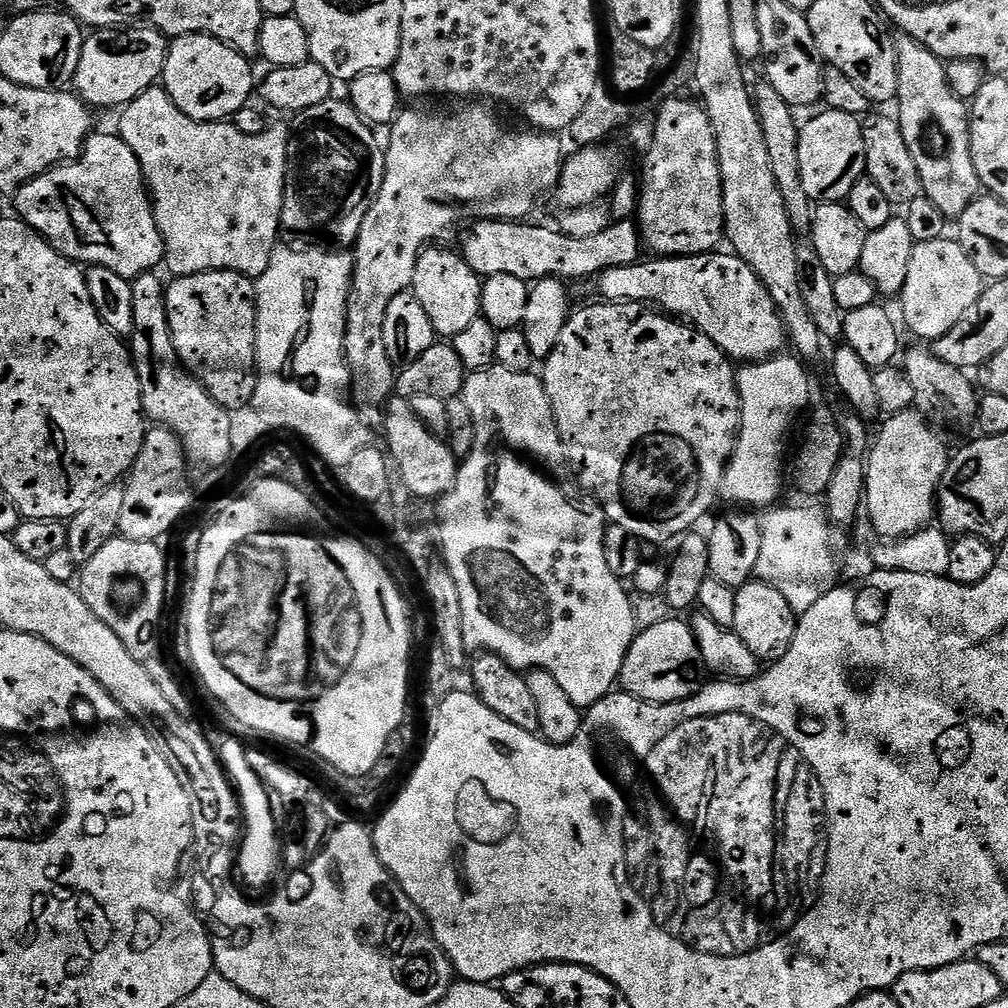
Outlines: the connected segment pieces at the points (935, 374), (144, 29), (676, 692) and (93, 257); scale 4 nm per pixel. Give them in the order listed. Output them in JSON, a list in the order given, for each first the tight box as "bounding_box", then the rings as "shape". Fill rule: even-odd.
[{"bounding_box":[902,347,978,429],"shape":[[[927,347],[912,348],[907,352],[908,349],[903,353],[902,367],[910,378],[910,386],[914,386],[915,407],[920,415],[933,425],[943,426],[945,429],[960,428],[963,424],[971,425],[976,418],[978,388],[973,381],[973,385],[968,381],[969,373],[963,368],[955,368],[940,361]]]},{"bounding_box":[71,22,169,110],"shape":[[[146,22],[95,29],[85,37],[82,54],[78,58],[78,70],[71,78],[76,95],[96,110],[119,109],[128,104],[163,77],[169,43],[159,28]]]},{"bounding_box":[618,618,706,704],"shape":[[[669,618],[637,631],[618,681],[619,687],[646,704],[676,704],[697,696],[706,683],[706,669],[691,623]]]},{"bounding_box":[14,131,164,282],"shape":[[[93,131],[76,159],[26,181],[14,200],[15,215],[68,260],[109,268],[130,282],[164,264],[164,239],[152,213],[142,166],[118,134]]]}]

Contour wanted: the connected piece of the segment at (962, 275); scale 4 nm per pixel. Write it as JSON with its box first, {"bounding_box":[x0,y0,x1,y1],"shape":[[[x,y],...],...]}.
{"bounding_box":[902,239,982,342],"shape":[[[955,239],[913,243],[910,270],[906,270],[906,286],[902,293],[904,320],[908,328],[924,342],[942,338],[973,311],[980,300],[982,277],[966,250]]]}

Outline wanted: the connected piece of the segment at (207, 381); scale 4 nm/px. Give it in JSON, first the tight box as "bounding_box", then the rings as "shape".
{"bounding_box":[164,270,256,408],"shape":[[[214,270],[177,276],[167,285],[164,301],[174,350],[193,378],[224,408],[248,408],[256,389],[256,285],[237,272]]]}

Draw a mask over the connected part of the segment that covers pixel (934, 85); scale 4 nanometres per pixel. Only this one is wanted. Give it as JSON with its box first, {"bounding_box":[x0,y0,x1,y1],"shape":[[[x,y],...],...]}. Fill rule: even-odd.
{"bounding_box":[894,34,982,218],"shape":[[[903,34],[895,37],[896,50],[898,53],[898,90],[894,101],[895,107],[900,107],[898,111],[898,119],[902,126],[902,138],[906,138],[906,146],[910,149],[910,155],[914,157],[914,166],[918,166],[918,174],[922,178],[922,186],[924,187],[923,195],[930,198],[930,202],[934,202],[934,206],[938,206],[938,210],[942,210],[942,214],[949,218],[958,218],[961,214],[970,207],[975,200],[981,195],[982,187],[978,176],[978,171],[974,168],[974,161],[971,157],[971,130],[969,128],[970,108],[965,101],[958,98],[958,94],[954,94],[954,90],[950,90],[950,86],[946,82],[945,61],[940,60],[930,50],[926,50],[914,38]]]}

